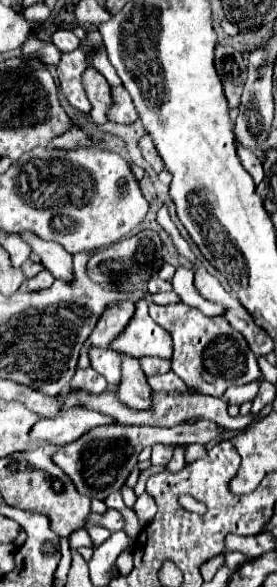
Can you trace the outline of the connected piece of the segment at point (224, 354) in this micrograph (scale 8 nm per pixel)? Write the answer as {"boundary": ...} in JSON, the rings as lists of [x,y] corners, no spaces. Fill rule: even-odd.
{"boundary":[[[149,304],[149,314],[151,318],[171,334],[173,338],[173,372],[185,382],[187,390],[197,392],[197,394],[207,394],[207,396],[223,396],[223,392],[229,386],[241,386],[241,384],[249,384],[261,378],[261,370],[257,364],[255,354],[249,350],[247,340],[243,338],[243,334],[235,332],[231,328],[231,324],[225,318],[209,318],[205,314],[201,314],[197,308],[191,308],[187,304],[175,304],[175,306],[157,306],[157,304]]]}

